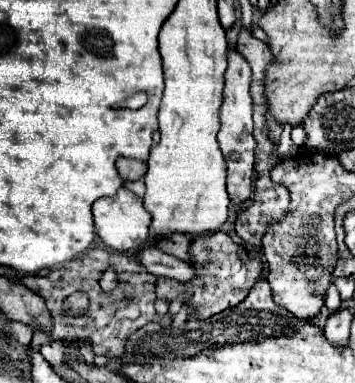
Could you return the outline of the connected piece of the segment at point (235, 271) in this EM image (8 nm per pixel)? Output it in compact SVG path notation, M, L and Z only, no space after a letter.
M214 232L214 234L204 234L198 236L192 244L190 244L190 263L195 271L195 277L192 282L179 283L175 279L158 278L156 284L156 292L158 298L169 299L172 301L179 295L190 293L190 304L192 310L200 316L200 318L210 318L226 308L234 308L236 304L240 304L248 292L252 290L252 286L264 278L264 262L260 258L254 258L246 252L244 246L236 244L226 232Z

